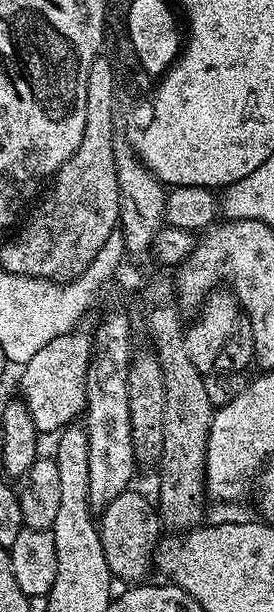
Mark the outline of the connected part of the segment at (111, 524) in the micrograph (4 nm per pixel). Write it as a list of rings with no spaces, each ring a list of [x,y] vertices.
[[[131,487],[116,495],[116,499],[112,499],[112,503],[108,503],[108,507],[101,510],[100,520],[97,522],[98,534],[104,547],[104,559],[108,559],[111,574],[117,580],[119,577],[120,580],[126,581],[122,583],[142,583],[147,580],[146,572],[152,569],[152,558],[160,540],[160,514],[155,502],[151,498],[149,501],[144,494],[137,493],[136,489]]]

